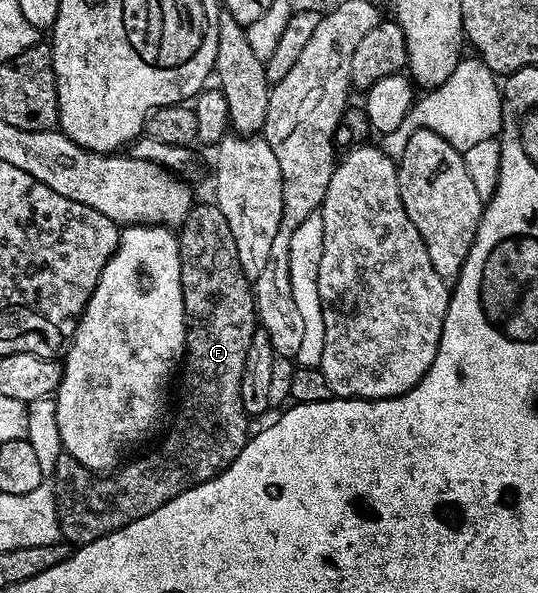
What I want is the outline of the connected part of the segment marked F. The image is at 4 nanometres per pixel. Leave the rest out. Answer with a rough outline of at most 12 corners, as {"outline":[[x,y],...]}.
{"outline":[[216,204],[178,236],[180,410],[97,475],[61,452],[60,536],[97,541],[214,479],[249,439],[253,286]]}

